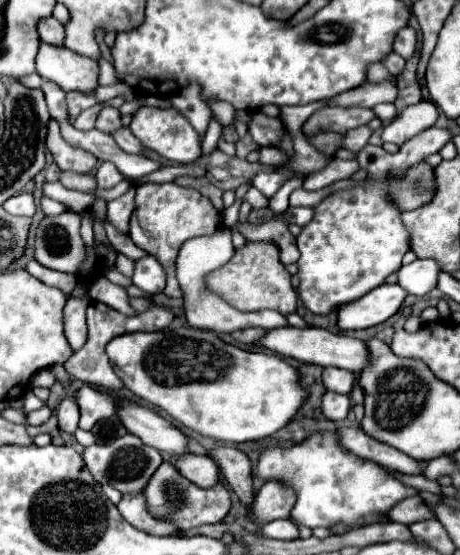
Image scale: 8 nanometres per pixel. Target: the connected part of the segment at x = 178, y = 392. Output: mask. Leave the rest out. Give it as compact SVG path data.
M194 326L120 334L108 342L106 354L114 366L114 372L130 392L146 400L148 404L162 408L186 428L218 442L242 444L250 440L270 438L274 432L284 428L308 400L308 390L300 384L298 368L290 366L280 356L246 352L242 348L222 342L214 332Z

